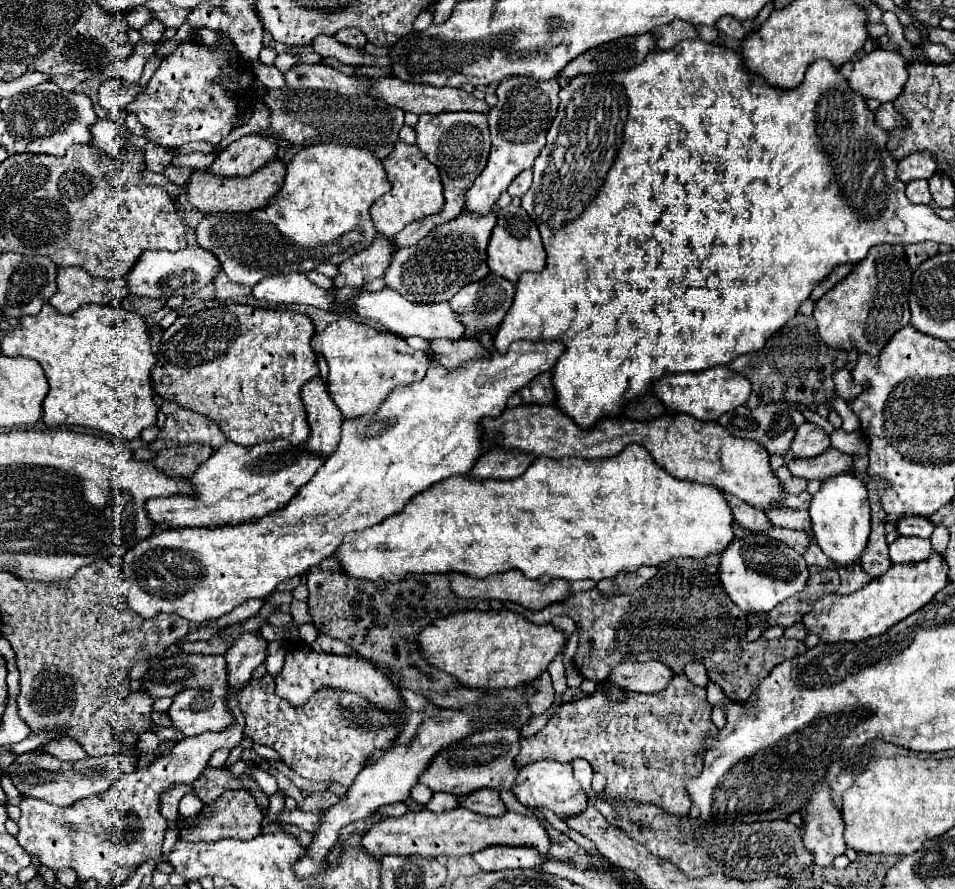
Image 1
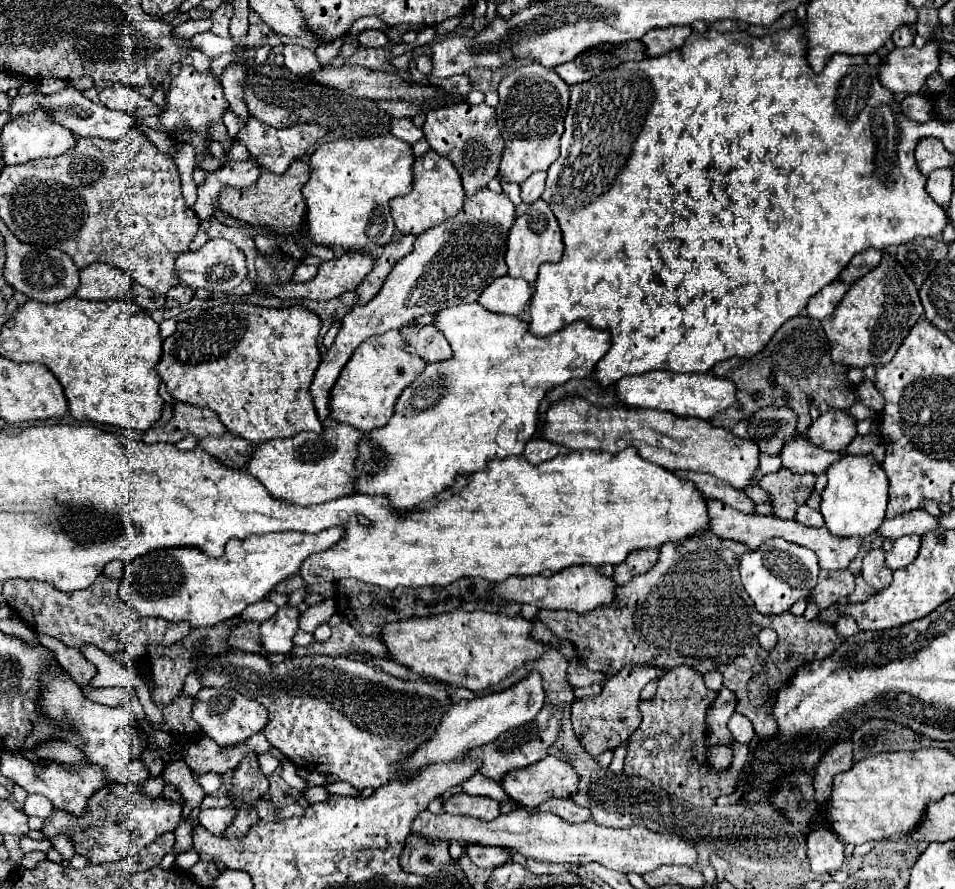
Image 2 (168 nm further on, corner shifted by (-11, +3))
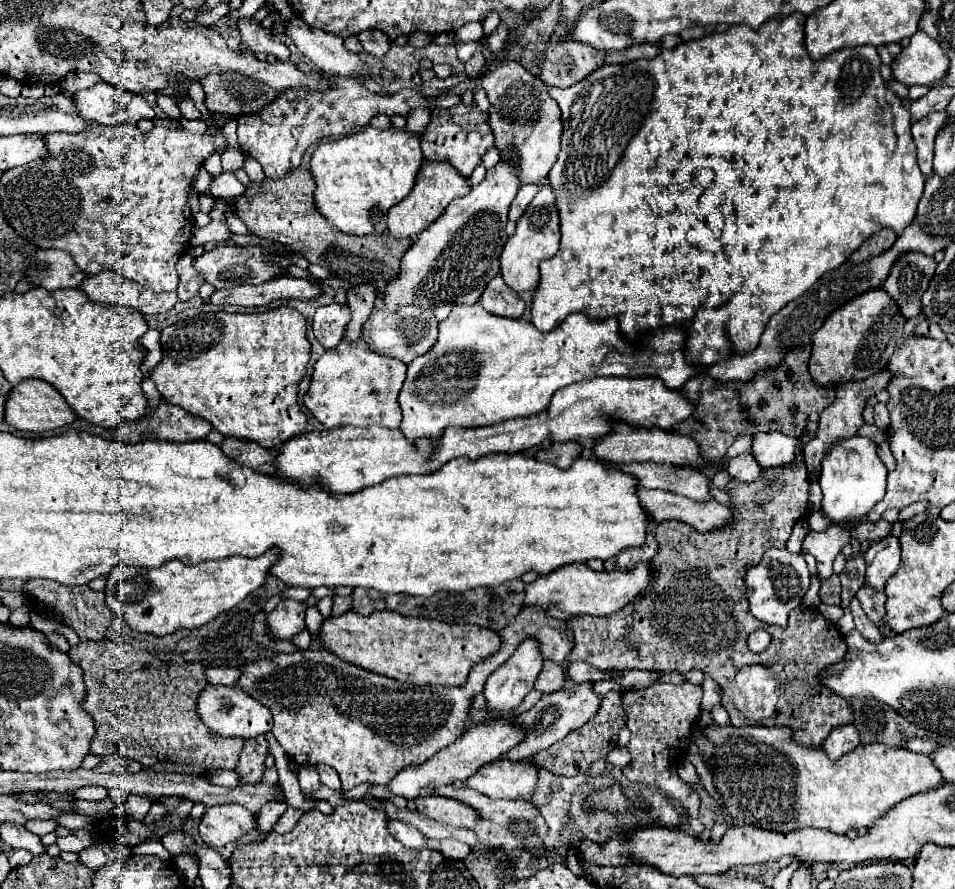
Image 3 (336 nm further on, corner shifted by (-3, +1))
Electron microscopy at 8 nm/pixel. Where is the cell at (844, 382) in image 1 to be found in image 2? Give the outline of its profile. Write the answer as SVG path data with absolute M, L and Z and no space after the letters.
M864 380L860 386L858 386L858 398L862 404L874 408L876 412L882 412L884 408L884 400L882 400L882 394L876 390L876 386L870 382L870 380Z

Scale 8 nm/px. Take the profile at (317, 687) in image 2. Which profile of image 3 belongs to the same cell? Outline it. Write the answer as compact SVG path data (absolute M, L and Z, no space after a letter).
M524 608L510 626L500 630L502 634L502 650L490 658L490 662L482 662L482 666L474 666L470 672L470 678L464 686L414 686L414 684L402 684L394 678L386 678L382 674L374 674L370 670L364 670L360 666L354 666L350 662L344 662L336 654L330 654L328 650L298 650L294 654L276 654L266 660L256 660L250 664L240 666L240 678L234 686L248 692L250 698L262 702L274 716L274 728L272 736L276 742L286 750L290 760L296 760L300 766L318 766L328 764L332 766L342 780L342 790L352 790L358 784L370 782L370 784L388 784L394 774L406 766L418 766L418 762L426 762L426 758L434 756L448 744L452 744L456 738L462 736L464 724L470 716L470 702L474 694L482 692L486 678L504 664L514 650L524 642L526 638L534 638L540 646L540 654L544 660L552 660L554 664L562 666L572 682L584 682L584 680L610 680L610 672L600 672L592 668L586 662L570 662L564 666L566 656L572 648L572 632L566 626L564 620L554 620L544 614L544 610L538 608Z

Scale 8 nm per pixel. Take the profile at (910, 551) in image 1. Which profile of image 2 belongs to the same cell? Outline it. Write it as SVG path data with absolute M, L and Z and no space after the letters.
M902 536L894 542L894 548L890 552L886 552L886 566L890 570L898 570L898 568L906 568L908 564L914 562L914 556L918 554L920 548L920 536Z

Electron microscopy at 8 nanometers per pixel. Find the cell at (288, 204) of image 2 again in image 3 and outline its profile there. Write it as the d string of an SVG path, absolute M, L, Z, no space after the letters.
M294 168L284 178L266 178L262 182L252 182L246 192L232 202L232 210L258 238L274 240L274 244L282 246L286 252L302 254L304 258L308 258L308 262L328 268L330 274L340 280L348 280L352 284L374 282L376 286L384 286L388 278L398 274L402 252L406 252L412 244L408 238L398 240L386 234L354 238L342 234L340 230L334 230L322 218L322 214L318 214L312 202L312 194L312 174L304 168Z

